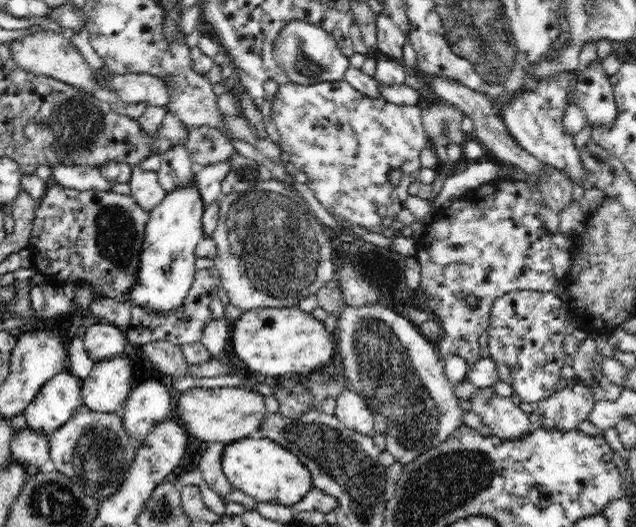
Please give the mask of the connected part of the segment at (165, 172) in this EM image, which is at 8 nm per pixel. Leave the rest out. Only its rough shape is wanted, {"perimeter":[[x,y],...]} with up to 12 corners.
{"perimeter":[[185,146],[165,152],[157,172],[165,195],[187,187],[195,169]]}

